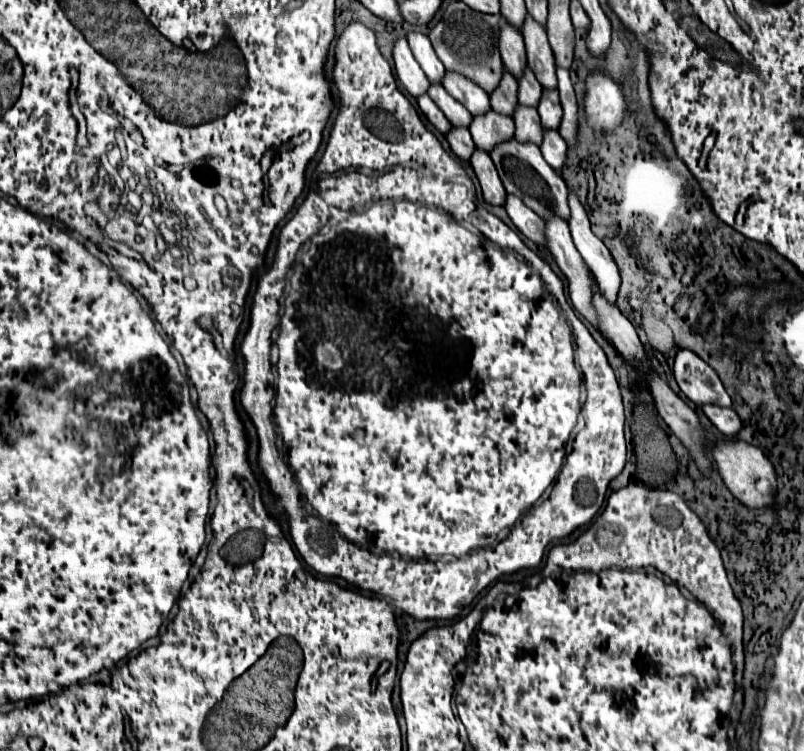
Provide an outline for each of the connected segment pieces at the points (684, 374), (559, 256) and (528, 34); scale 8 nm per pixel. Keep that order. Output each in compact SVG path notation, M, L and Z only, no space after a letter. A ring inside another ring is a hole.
M683 348L675 356L673 368L675 380L681 392L697 406L715 404L715 406L731 406L731 398L725 392L717 372L701 360L695 352Z
M545 218L545 226L549 250L555 256L557 266L569 280L569 294L573 306L595 330L601 332L597 312L593 310L593 274L589 272L585 260L575 248L573 238L569 234L569 226L561 222L561 218Z
M527 16L523 24L523 38L527 48L527 62L535 78L541 82L543 88L557 88L555 54L549 46L545 28L541 28L541 24L537 24L531 16Z

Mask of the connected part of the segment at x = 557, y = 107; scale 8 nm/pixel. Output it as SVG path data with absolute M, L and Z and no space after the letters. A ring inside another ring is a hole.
M545 90L537 110L539 110L539 116L541 116L541 124L547 130L559 130L563 110L561 110L561 104L559 104L559 92L557 90ZM547 96L551 96L551 98L547 98Z

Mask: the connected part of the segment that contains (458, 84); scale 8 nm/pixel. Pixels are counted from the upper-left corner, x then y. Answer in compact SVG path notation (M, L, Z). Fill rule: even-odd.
M447 72L443 86L457 102L461 102L471 112L471 116L481 116L491 110L489 96L475 82L469 82L469 78Z

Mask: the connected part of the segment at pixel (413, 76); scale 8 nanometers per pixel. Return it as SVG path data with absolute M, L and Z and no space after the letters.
M397 38L395 48L393 48L393 60L395 60L397 76L399 76L401 84L405 86L405 90L413 98L419 98L419 96L427 94L429 80L427 80L425 72L421 70L419 62L413 58L411 48L409 48L409 44L407 44L405 38Z

